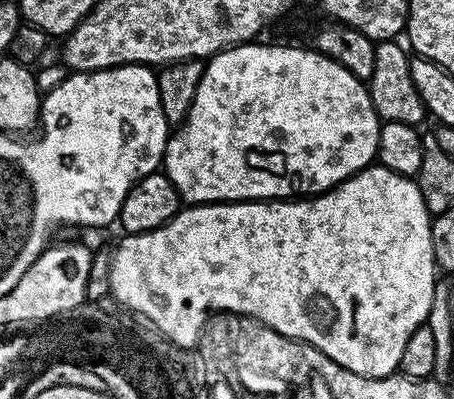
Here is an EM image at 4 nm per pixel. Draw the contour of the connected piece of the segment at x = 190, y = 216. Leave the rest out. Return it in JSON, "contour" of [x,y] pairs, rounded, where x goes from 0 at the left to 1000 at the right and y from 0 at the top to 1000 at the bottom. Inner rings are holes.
{"contour":[[[841,414],[808,419],[802,429],[767,444],[758,459],[744,459],[736,479],[709,494],[678,496],[674,504],[529,504],[412,514],[344,579],[269,591],[262,622],[251,622],[244,644],[244,739],[262,757],[256,762],[269,764],[282,782],[317,789],[366,850],[394,870],[421,875],[436,862],[438,840],[467,784],[507,784],[520,794],[551,794],[564,810],[575,810],[628,845],[659,852],[661,862],[694,870],[709,897],[729,900],[795,945],[844,950],[879,930],[892,862],[923,820],[938,812],[941,789],[958,752],[963,672],[954,644],[952,546],[936,524],[921,456],[912,446],[866,434],[866,424]]]}

